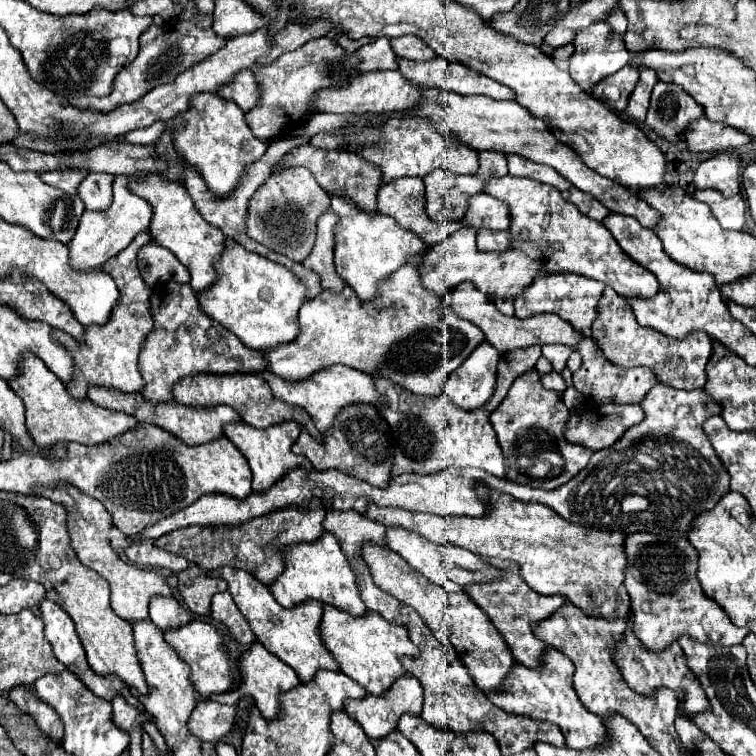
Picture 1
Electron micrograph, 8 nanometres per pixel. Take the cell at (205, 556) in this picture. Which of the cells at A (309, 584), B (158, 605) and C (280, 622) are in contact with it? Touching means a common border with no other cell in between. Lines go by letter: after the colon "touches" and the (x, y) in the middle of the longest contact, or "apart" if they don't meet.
A: touches (287, 546)
B: apart
C: touches (244, 570)

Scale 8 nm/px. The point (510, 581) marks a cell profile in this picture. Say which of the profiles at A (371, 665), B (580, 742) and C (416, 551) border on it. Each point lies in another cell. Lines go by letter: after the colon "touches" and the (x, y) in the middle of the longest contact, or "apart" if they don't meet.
A: apart
B: touches (532, 667)
C: touches (488, 581)

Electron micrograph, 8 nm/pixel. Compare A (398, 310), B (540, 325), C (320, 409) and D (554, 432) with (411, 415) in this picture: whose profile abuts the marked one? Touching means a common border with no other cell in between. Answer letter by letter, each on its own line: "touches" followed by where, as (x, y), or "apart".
A: touches (406, 389)
B: touches (520, 347)
C: touches (377, 391)
D: touches (498, 405)

